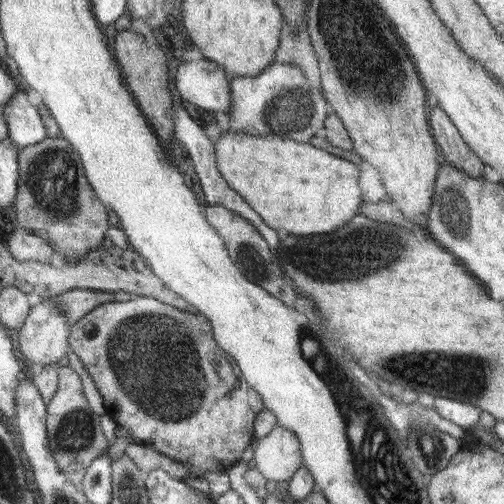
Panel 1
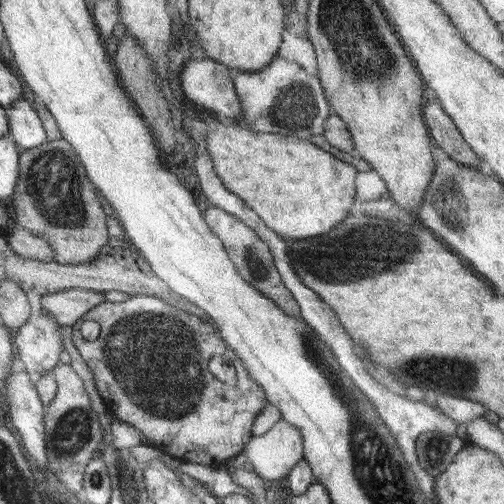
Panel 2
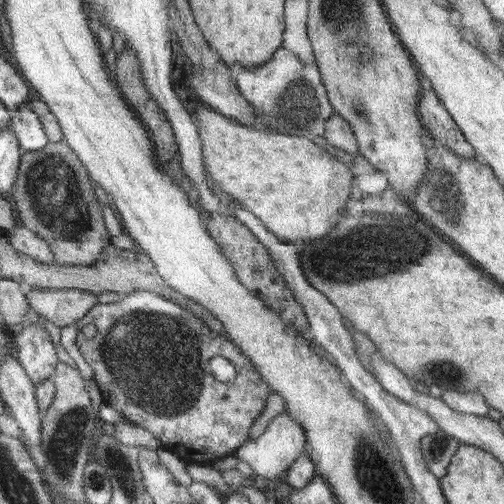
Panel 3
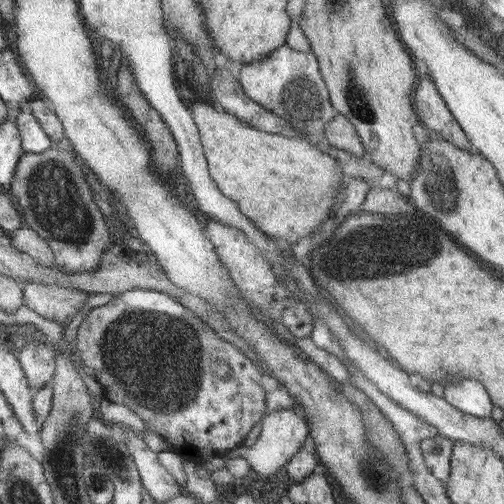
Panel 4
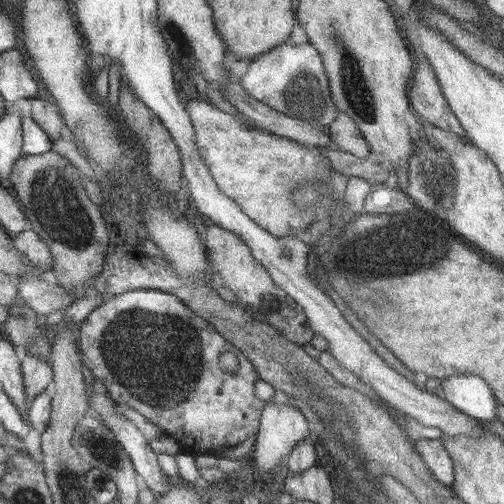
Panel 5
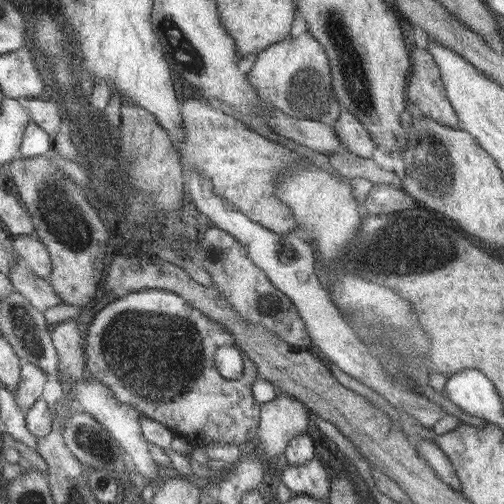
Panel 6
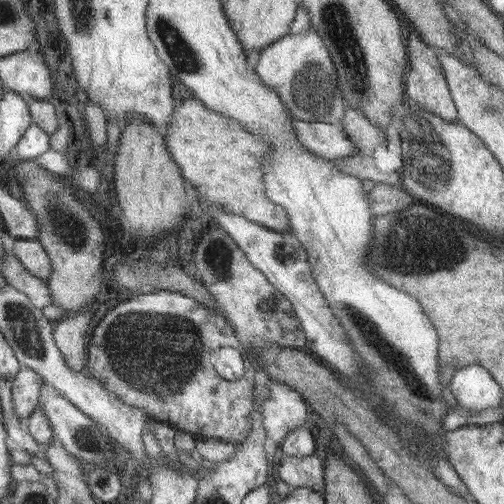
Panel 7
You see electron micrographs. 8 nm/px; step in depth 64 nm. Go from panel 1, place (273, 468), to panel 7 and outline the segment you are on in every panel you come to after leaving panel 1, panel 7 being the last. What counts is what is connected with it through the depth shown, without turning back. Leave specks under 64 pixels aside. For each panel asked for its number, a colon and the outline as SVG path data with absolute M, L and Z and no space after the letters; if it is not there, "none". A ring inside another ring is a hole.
2: M283 418L265 436L253 436L243 456L247 456L253 472L269 484L289 478L291 470L305 460L305 434Z
3: M287 410L271 420L271 424L267 426L267 432L261 438L257 438L257 440L249 438L243 448L235 450L233 458L243 460L245 464L251 466L251 470L257 476L263 476L271 482L273 478L281 476L283 472L289 472L289 468L297 462L297 458L301 458L301 454L305 454L305 444L309 444L305 426L297 418L293 418L293 414Z
4: M269 410L261 422L263 426L263 432L261 432L261 438L255 440L255 446L251 450L241 450L241 448L235 448L229 452L231 458L243 458L249 462L249 466L253 468L253 472L257 472L259 476L263 478L273 478L275 472L279 472L281 468L287 468L289 462L293 460L293 456L297 452L301 452L305 440L313 434L313 428L311 424L305 420L305 416L297 410Z
5: M267 402L261 420L261 432L253 440L255 442L253 462L257 464L259 472L269 474L277 464L283 464L293 454L295 446L305 438L313 438L313 434L309 430L309 420L303 416L303 410L299 406L285 402Z
6: M275 388L275 392L277 396L261 406L261 430L257 434L267 458L285 456L289 442L309 428L307 404L285 390Z
7: M267 378L265 380L265 386L269 390L269 396L265 398L265 428L269 430L269 438L277 442L277 446L283 446L285 438L301 428L305 422L307 422L307 416L309 416L309 406L303 398L303 394L299 390L295 390L291 384L279 380L279 378Z

